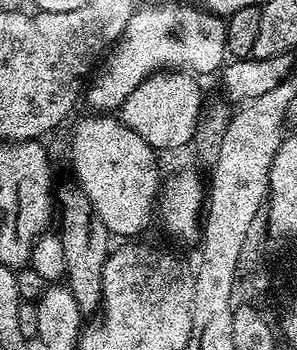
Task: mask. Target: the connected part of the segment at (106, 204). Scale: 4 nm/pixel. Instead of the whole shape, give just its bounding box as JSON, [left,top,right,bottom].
[71,112,161,240]

